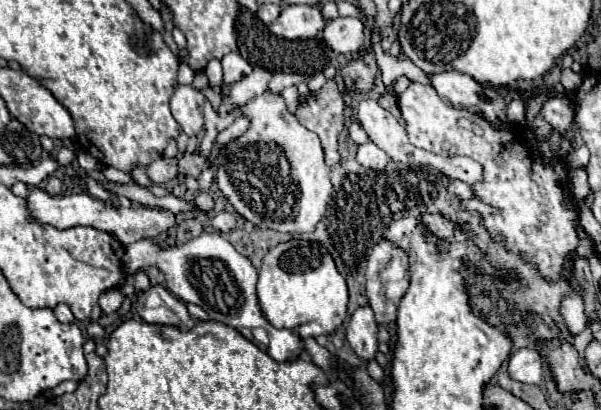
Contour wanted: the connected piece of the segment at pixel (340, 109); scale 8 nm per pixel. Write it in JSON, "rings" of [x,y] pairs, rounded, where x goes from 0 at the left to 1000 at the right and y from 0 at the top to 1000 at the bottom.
{"rings":[[[556,193],[542,198],[532,222],[519,222],[516,232],[496,232],[496,295],[522,320],[539,359],[542,402],[556,402],[566,393],[562,334],[576,315],[572,295],[572,237]]]}

